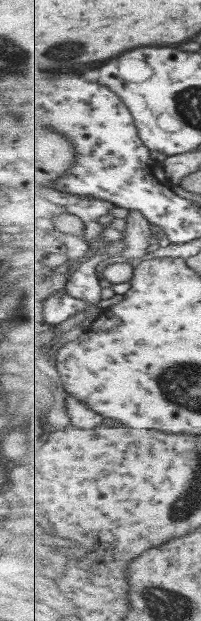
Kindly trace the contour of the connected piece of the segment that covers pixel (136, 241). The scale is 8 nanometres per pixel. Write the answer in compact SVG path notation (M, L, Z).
M128 209L128 215L125 218L126 227L123 241L126 243L126 249L122 251L120 257L127 259L136 259L146 256L146 250L152 243L151 222L136 209Z

